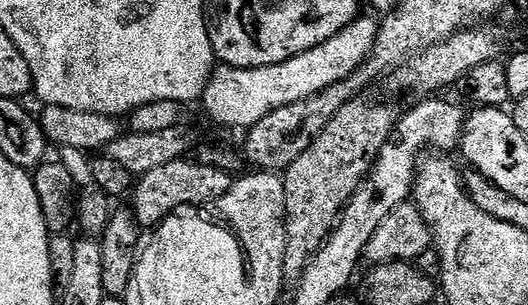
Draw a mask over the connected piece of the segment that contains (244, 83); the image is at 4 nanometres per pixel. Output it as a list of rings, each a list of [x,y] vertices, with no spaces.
[[[358,18],[356,21],[344,27],[335,37],[315,45],[313,49],[307,49],[305,53],[299,53],[279,65],[267,65],[266,67],[227,67],[218,66],[209,76],[209,84],[203,89],[203,103],[205,99],[205,111],[217,123],[225,127],[242,127],[248,129],[254,127],[267,113],[275,109],[283,109],[283,105],[295,105],[295,101],[303,101],[312,95],[320,95],[331,85],[346,79],[353,74],[358,67],[369,58],[370,51],[377,44],[378,20]]]

